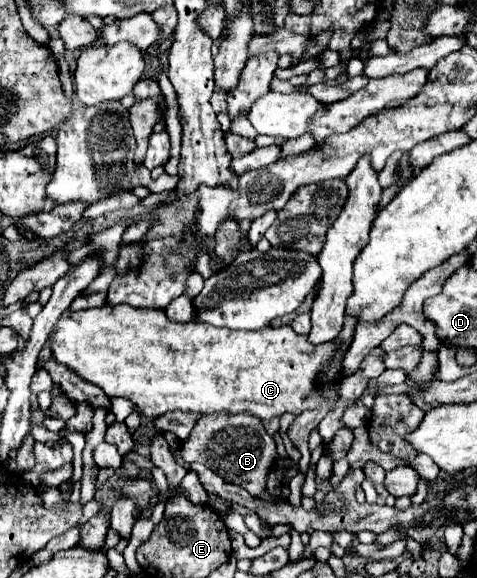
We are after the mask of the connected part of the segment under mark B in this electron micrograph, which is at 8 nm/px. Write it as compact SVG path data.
M203 414L189 438L183 440L179 454L189 464L201 462L225 482L245 488L251 496L261 496L265 492L267 474L277 460L273 438L265 432L263 422L253 418L253 414Z

